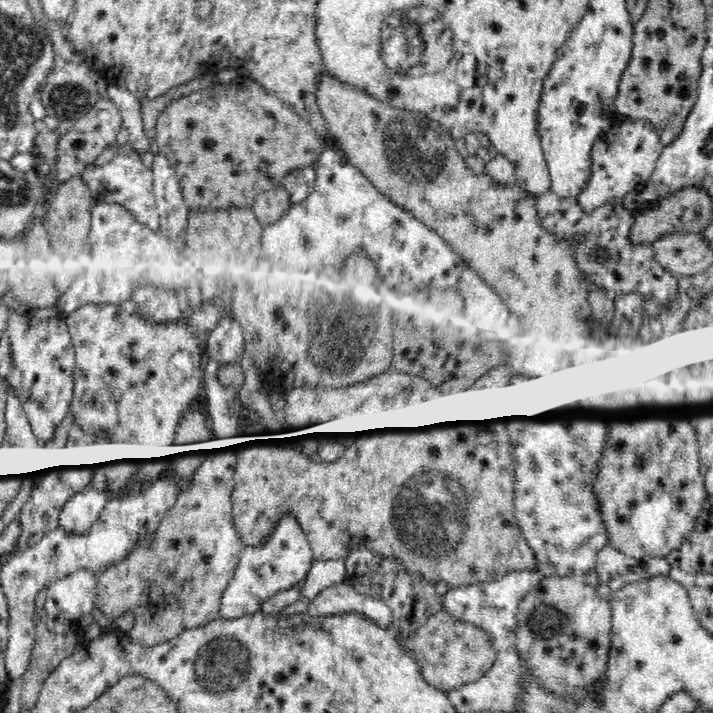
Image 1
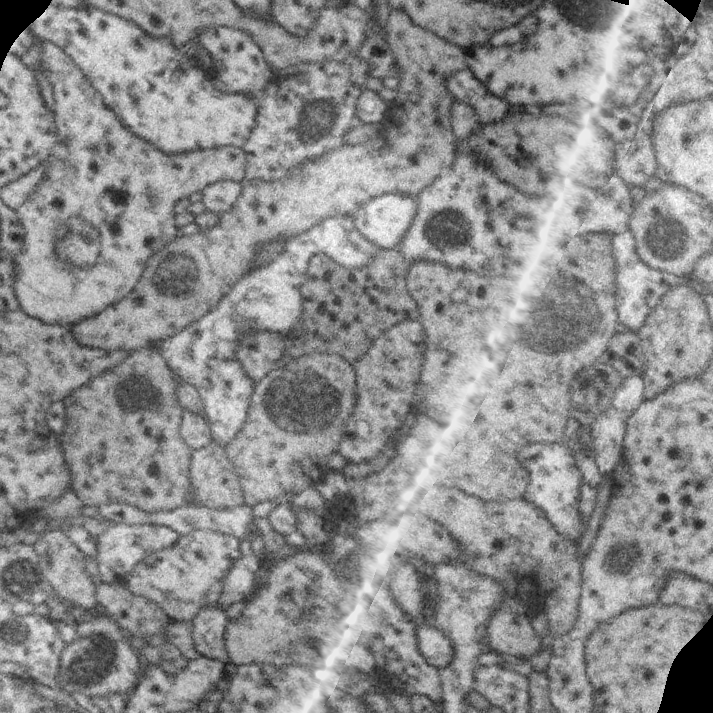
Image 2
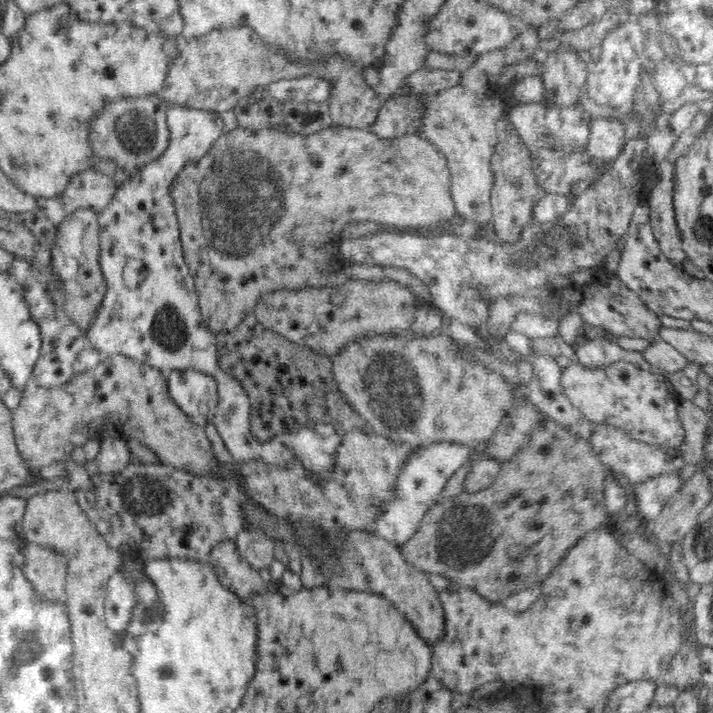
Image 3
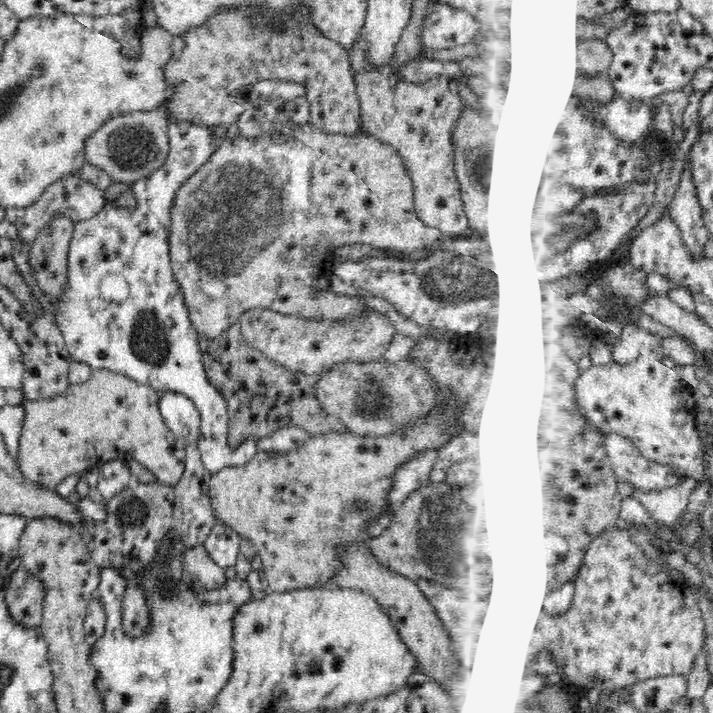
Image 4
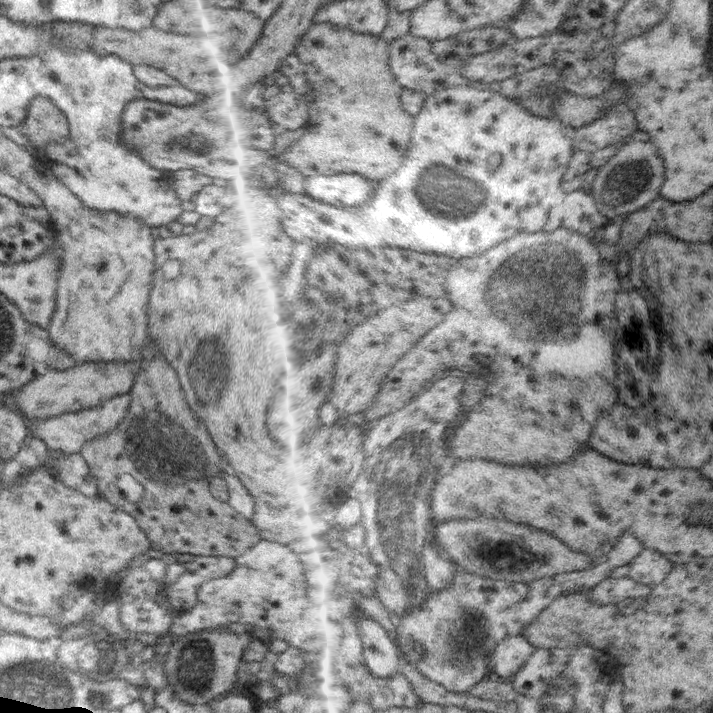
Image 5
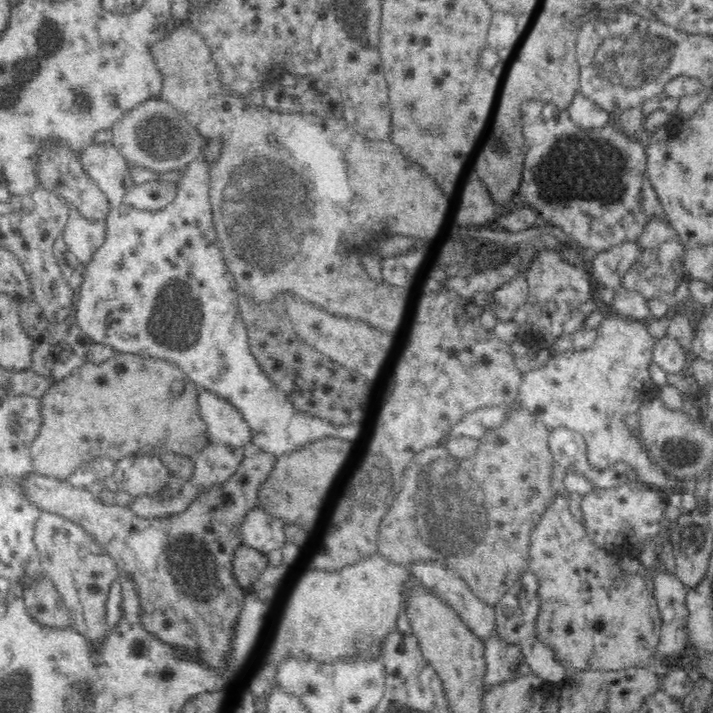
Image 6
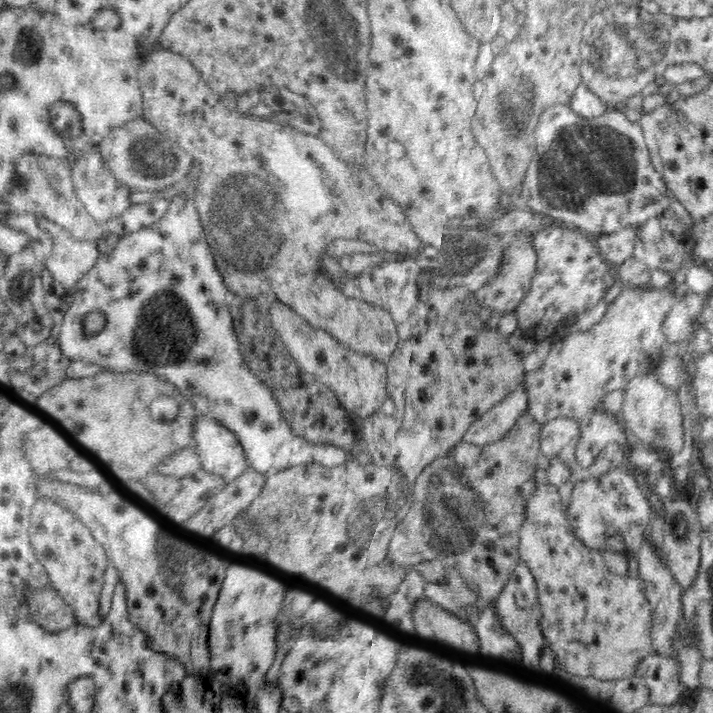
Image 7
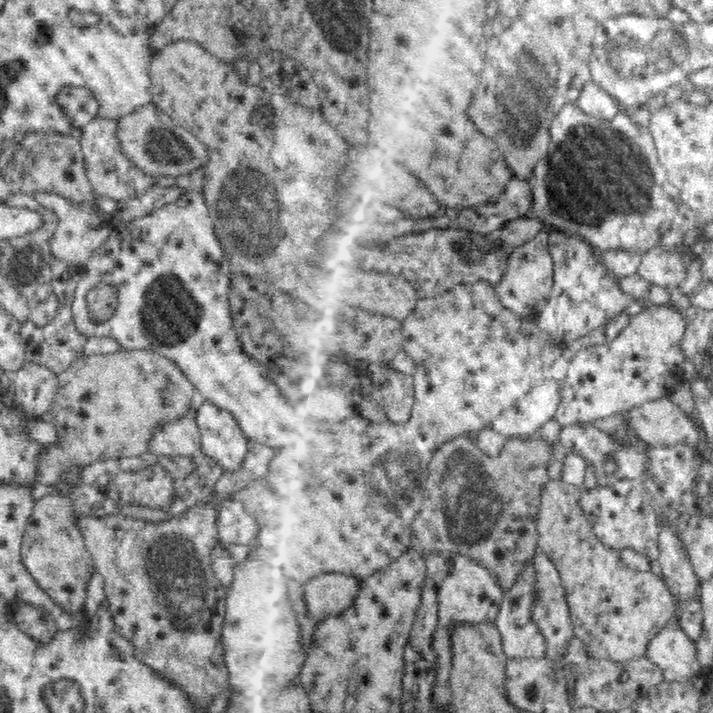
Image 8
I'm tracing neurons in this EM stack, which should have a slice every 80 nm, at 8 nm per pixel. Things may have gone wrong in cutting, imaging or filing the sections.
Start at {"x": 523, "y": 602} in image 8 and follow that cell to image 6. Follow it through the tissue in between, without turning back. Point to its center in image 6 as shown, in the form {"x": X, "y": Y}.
{"x": 506, "y": 662}

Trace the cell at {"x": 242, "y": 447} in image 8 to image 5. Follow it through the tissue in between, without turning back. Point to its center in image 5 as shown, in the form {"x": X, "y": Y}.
{"x": 331, "y": 191}

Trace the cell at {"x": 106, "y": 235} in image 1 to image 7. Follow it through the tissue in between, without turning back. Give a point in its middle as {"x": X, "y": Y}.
{"x": 580, "y": 372}

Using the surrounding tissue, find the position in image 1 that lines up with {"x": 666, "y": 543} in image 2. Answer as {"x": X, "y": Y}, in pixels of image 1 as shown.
{"x": 248, "y": 699}

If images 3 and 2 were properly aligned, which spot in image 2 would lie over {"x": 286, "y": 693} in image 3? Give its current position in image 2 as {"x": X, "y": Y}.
{"x": 94, "y": 159}

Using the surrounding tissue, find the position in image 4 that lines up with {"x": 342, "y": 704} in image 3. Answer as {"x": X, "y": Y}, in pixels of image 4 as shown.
{"x": 318, "y": 706}

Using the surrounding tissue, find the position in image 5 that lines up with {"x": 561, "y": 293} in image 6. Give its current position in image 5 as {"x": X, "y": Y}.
{"x": 353, "y": 578}

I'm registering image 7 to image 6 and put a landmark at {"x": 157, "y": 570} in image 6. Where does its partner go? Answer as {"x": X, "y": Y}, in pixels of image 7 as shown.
{"x": 148, "y": 557}

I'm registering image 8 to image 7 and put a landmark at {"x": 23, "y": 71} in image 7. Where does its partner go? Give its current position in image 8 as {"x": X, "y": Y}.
{"x": 36, "y": 61}

